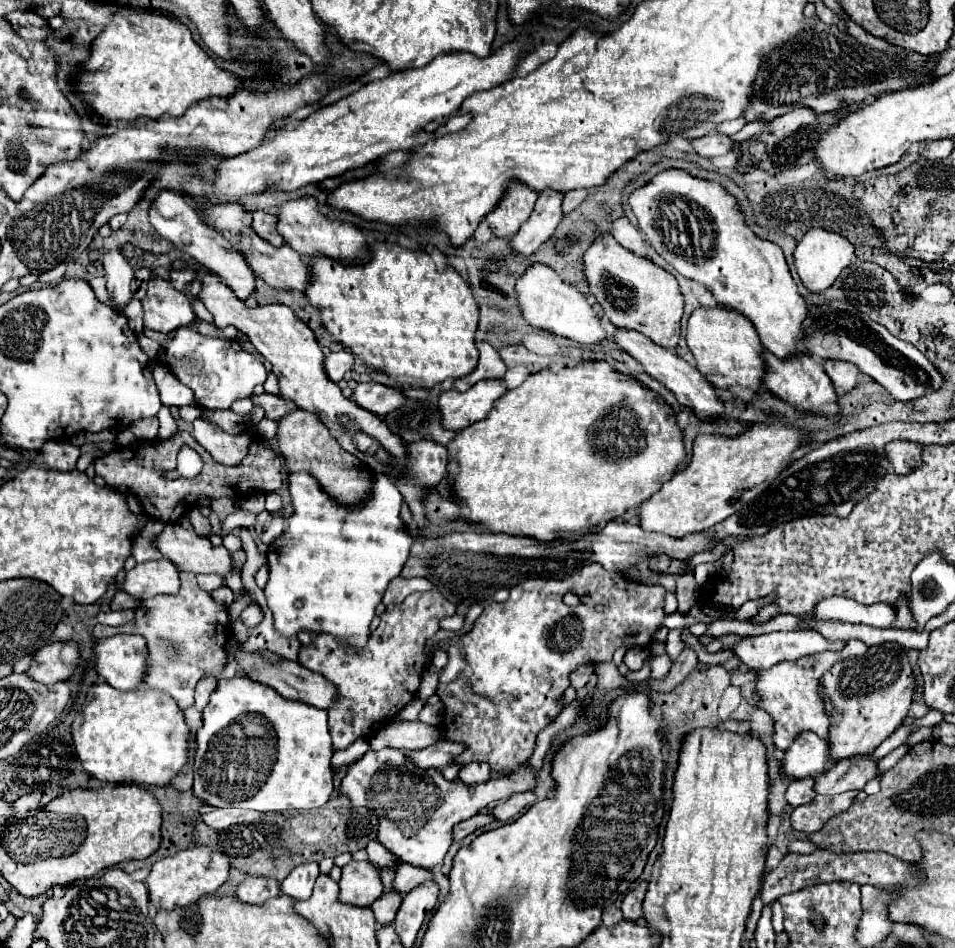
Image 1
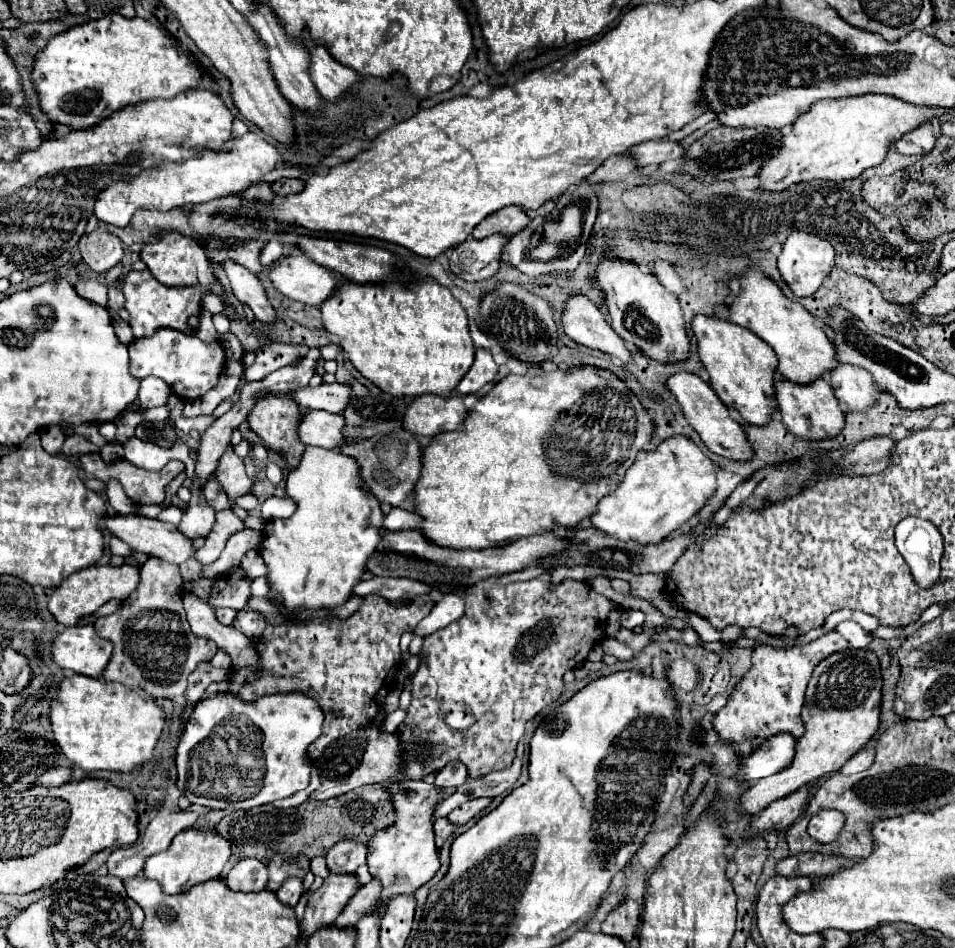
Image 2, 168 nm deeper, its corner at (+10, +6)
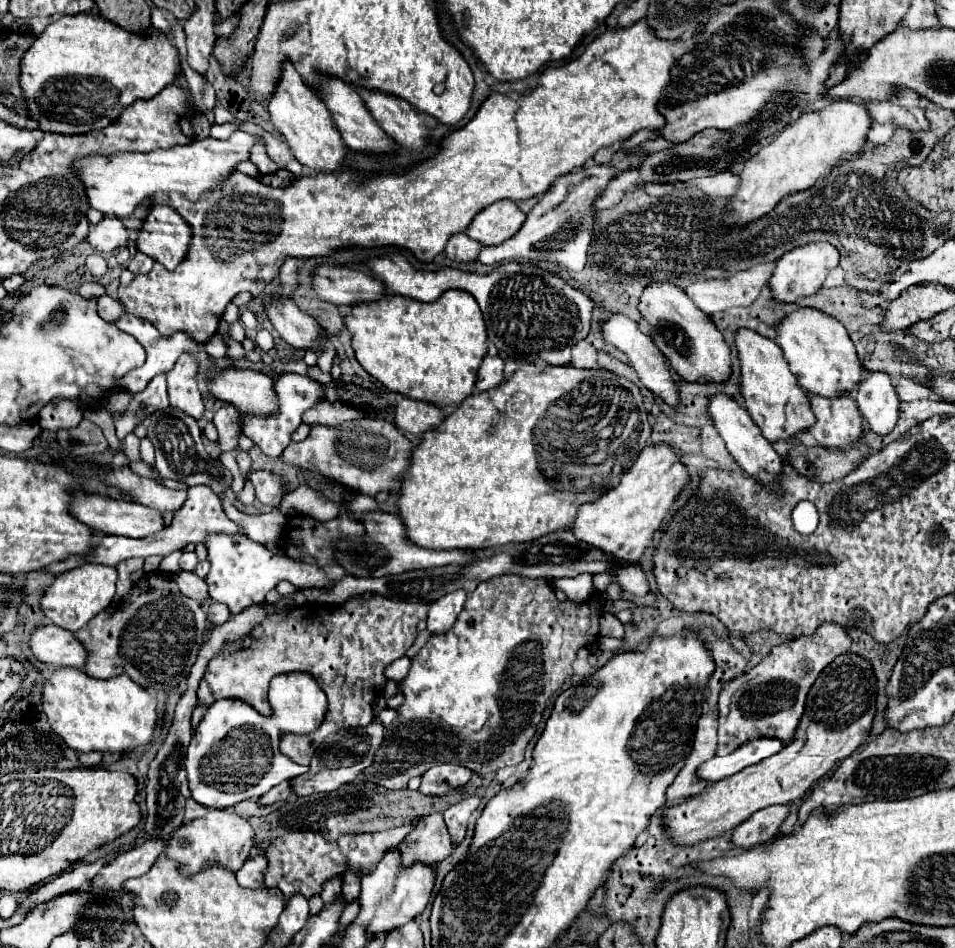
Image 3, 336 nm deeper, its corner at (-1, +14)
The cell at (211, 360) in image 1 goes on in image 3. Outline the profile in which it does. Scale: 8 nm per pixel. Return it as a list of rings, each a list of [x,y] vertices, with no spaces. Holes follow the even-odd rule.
[[[130,313],[122,315],[122,317],[116,321],[116,325],[118,325],[124,333],[130,333],[132,337],[136,337],[136,341],[146,349],[146,363],[144,363],[142,367],[134,369],[132,373],[128,373],[128,377],[124,377],[124,381],[120,381],[120,387],[124,387],[124,389],[128,389],[128,391],[132,391],[132,393],[140,393],[140,391],[148,385],[148,381],[150,381],[152,377],[156,377],[158,373],[168,373],[168,371],[174,367],[174,363],[178,361],[178,357],[184,355],[184,353],[196,359],[198,371],[200,371],[204,377],[206,377],[208,373],[214,373],[214,371],[216,371],[214,357],[206,353],[206,345],[194,341],[194,339],[188,337],[188,333],[184,333],[184,331],[178,331],[178,333],[174,333],[174,335],[164,337],[164,335],[160,335],[160,333],[156,331],[156,327],[152,327],[148,321],[138,319],[138,317],[130,315]]]

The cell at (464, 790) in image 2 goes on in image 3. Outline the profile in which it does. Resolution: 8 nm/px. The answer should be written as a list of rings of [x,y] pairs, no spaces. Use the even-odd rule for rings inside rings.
[[[416,817],[408,824],[382,831],[382,833],[362,833],[362,835],[352,833],[352,835],[342,835],[338,839],[340,853],[346,857],[346,863],[350,865],[350,871],[344,873],[344,883],[342,883],[342,891],[348,897],[348,903],[358,897],[362,875],[376,869],[384,849],[404,841],[404,837],[418,825],[420,819],[422,817]]]

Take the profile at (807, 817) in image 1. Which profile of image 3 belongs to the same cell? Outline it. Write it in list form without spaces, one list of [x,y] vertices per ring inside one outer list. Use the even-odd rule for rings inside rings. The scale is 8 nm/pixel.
[[[772,805],[768,809],[760,809],[734,829],[734,845],[750,849],[758,843],[774,839],[788,813],[790,805]]]

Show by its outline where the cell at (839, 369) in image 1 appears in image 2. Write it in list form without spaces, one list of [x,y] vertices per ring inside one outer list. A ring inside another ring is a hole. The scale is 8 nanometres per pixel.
[[[841,363],[835,371],[831,371],[827,381],[835,389],[835,395],[843,403],[845,411],[849,413],[867,411],[877,403],[881,393],[873,377],[865,369],[849,363]]]

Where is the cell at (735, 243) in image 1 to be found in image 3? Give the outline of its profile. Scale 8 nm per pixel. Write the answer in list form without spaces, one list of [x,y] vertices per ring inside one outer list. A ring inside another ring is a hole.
[[[802,307],[782,317],[776,325],[776,343],[784,351],[784,359],[788,361],[792,373],[796,375],[800,387],[804,387],[810,395],[832,397],[842,391],[852,391],[862,379],[862,365],[856,355],[856,349],[840,321],[830,317],[824,311]]]

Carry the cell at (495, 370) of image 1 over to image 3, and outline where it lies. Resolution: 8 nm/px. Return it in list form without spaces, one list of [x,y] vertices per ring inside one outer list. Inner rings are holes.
[[[486,355],[482,359],[482,365],[478,369],[478,381],[476,381],[476,389],[478,391],[488,391],[496,385],[502,383],[504,377],[504,359],[500,355]]]

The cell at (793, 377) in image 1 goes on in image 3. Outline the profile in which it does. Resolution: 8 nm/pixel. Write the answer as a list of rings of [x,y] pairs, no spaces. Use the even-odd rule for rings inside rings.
[[[848,393],[836,397],[810,395],[810,407],[816,413],[816,423],[810,433],[824,447],[846,449],[862,435],[862,417],[856,401]]]

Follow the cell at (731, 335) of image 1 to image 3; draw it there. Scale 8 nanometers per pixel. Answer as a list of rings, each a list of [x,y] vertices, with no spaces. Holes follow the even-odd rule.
[[[736,329],[734,345],[738,349],[740,361],[742,399],[750,417],[760,427],[762,435],[774,443],[778,439],[792,439],[798,431],[808,429],[816,419],[810,411],[810,403],[804,389],[798,385],[794,373],[784,361],[782,349],[772,339],[752,329]]]

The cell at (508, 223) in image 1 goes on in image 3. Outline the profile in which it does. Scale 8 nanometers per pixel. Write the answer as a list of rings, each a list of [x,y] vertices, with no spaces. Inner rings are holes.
[[[504,199],[474,217],[466,233],[484,245],[500,245],[506,239],[514,237],[524,221],[526,215],[520,211],[520,207],[514,201]]]

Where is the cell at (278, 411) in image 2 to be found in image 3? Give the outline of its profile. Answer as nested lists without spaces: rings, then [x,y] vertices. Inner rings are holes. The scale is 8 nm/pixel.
[[[228,369],[214,377],[210,393],[232,403],[244,415],[270,417],[278,409],[278,393],[274,381],[260,371]]]

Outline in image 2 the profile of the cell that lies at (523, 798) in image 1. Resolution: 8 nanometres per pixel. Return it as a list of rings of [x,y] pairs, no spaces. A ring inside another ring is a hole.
[[[485,797],[467,801],[467,803],[463,803],[461,807],[453,809],[453,811],[447,815],[447,821],[453,821],[453,825],[465,825],[465,823],[471,821],[477,813],[481,813],[489,803],[491,803],[491,799],[485,799]]]

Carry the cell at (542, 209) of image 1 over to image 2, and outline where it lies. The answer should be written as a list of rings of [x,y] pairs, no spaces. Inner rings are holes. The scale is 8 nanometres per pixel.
[[[493,235],[483,241],[473,241],[469,237],[467,241],[463,241],[453,249],[449,259],[451,271],[465,281],[489,279],[501,267],[499,257],[507,241],[509,237],[503,239],[501,235]]]

